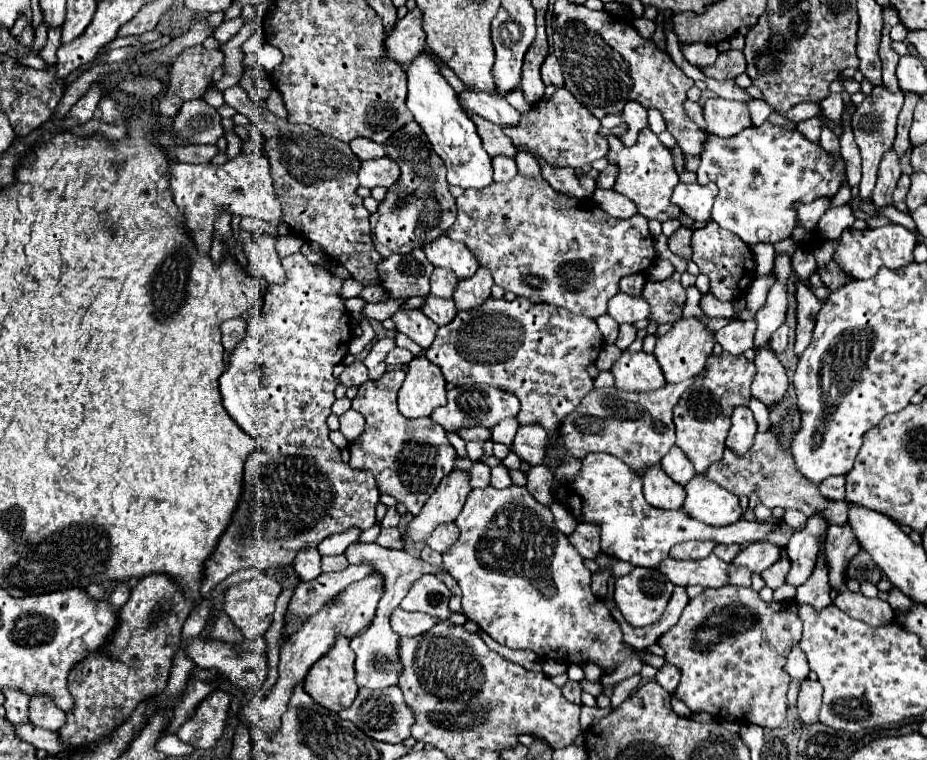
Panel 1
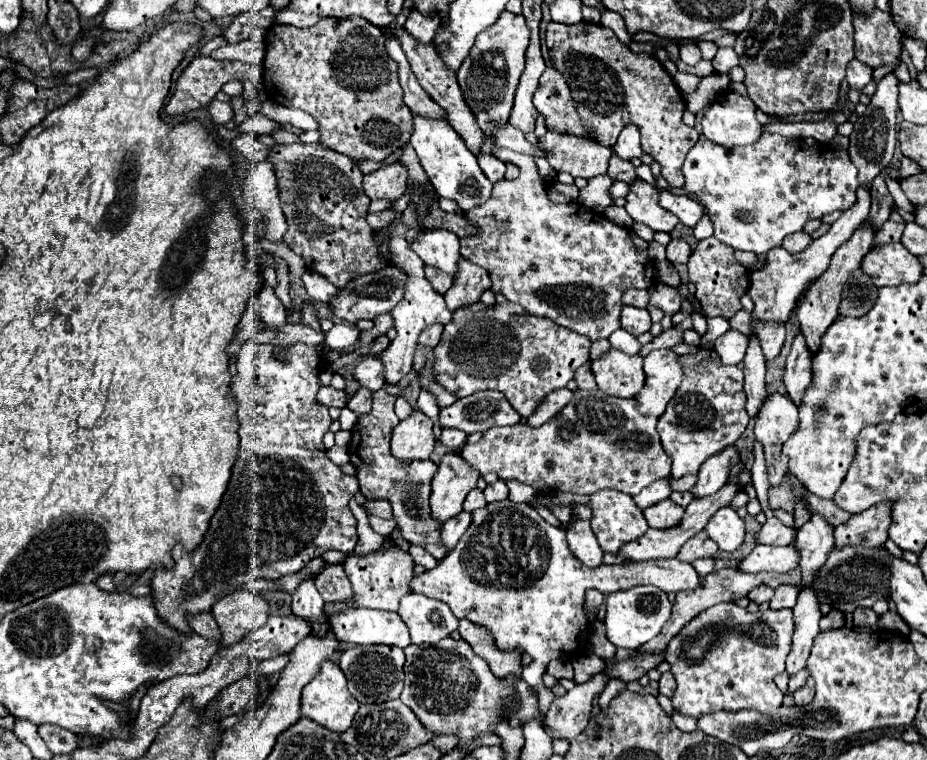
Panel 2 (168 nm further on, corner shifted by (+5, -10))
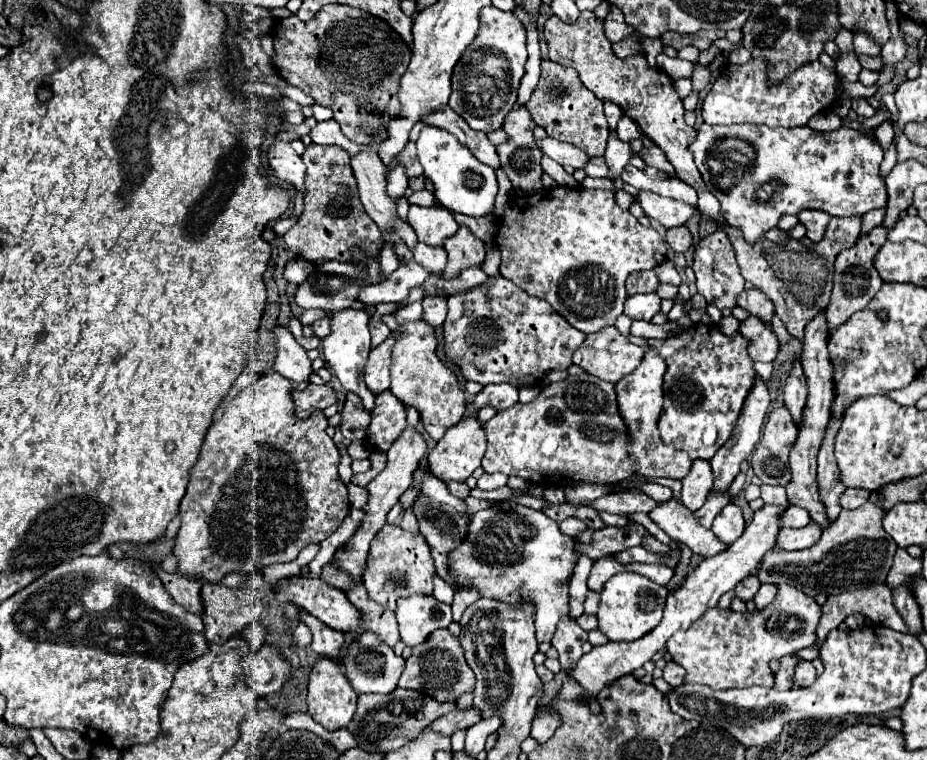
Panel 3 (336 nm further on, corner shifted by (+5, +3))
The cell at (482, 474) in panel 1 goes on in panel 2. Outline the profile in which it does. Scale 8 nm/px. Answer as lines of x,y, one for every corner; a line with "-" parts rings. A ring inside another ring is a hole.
474,488
474,490
466,496
466,500
464,500
464,510
466,510
466,512
474,512
474,510
484,508
484,506
486,506
484,494
482,494
482,490
478,490
478,488

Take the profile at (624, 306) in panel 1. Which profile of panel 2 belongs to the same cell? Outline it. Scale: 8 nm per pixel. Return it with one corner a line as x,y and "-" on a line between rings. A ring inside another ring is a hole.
624,306
622,308
622,316
620,316
620,322
622,322
622,328
634,336
640,336
644,332
650,330
652,326
652,320
650,320
650,314
648,310
644,308
634,308
634,306

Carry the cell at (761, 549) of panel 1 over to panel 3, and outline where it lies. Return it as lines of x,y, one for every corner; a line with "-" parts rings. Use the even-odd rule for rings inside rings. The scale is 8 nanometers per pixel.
808,523
808,527
802,527
802,529
780,529
774,547
780,551
806,549
820,539
820,533
822,529
816,523

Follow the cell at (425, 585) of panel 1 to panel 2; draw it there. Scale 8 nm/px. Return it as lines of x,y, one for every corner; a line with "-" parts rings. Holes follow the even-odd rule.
416,592
400,600
398,616
408,626
412,644
438,644
458,628
456,616
444,602

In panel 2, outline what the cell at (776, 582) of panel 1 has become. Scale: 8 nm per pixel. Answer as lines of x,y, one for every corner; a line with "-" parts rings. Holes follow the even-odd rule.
758,586
756,590
750,590
750,592
748,592
748,600
750,600
750,602
756,602
756,604
764,604
764,602
768,602
772,596
774,596
774,590
768,588
768,586

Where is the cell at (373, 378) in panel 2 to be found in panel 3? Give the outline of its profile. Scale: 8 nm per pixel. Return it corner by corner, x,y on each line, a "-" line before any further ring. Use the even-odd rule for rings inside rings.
356,309
338,311
336,315
330,317
330,327
332,327
330,335
322,339
322,353
326,365
348,391
360,395
366,411
372,411
374,407
374,395
372,391
368,391
368,387
364,387
364,363
368,361
368,353
370,353
369,319
364,311
356,311

